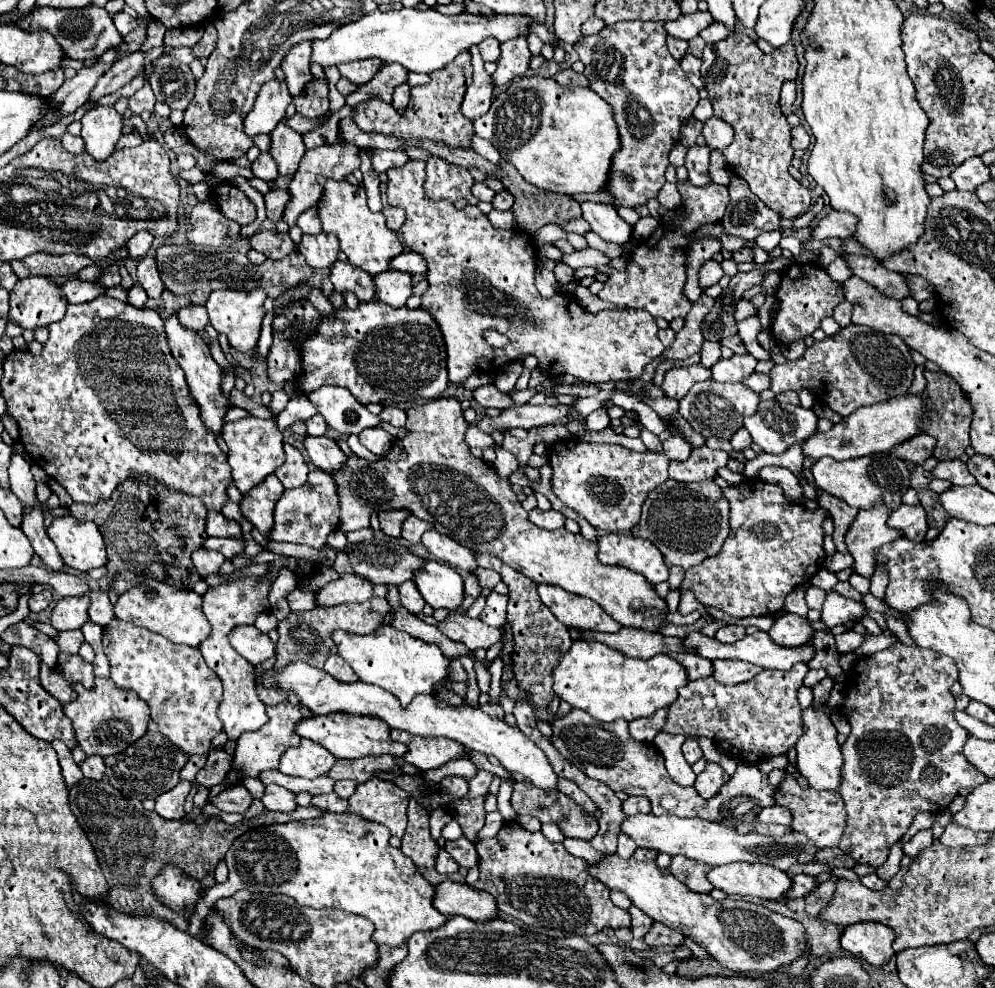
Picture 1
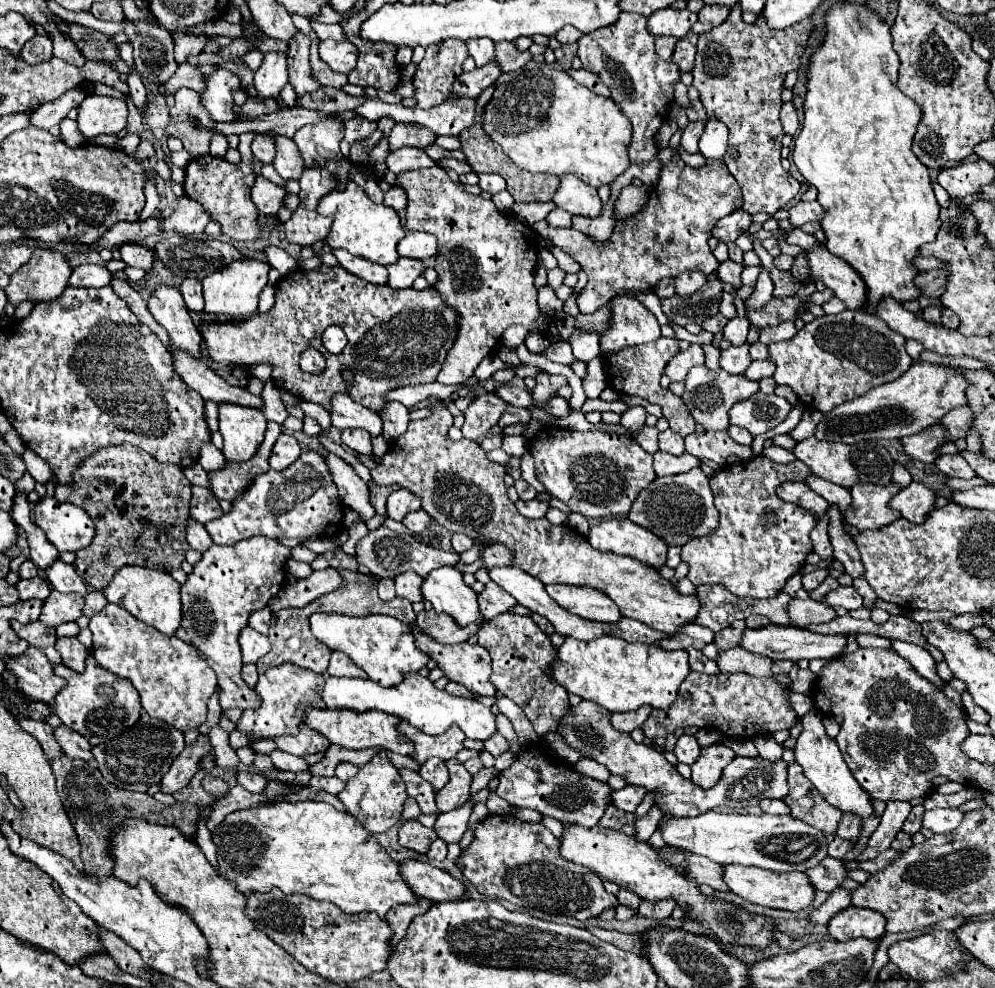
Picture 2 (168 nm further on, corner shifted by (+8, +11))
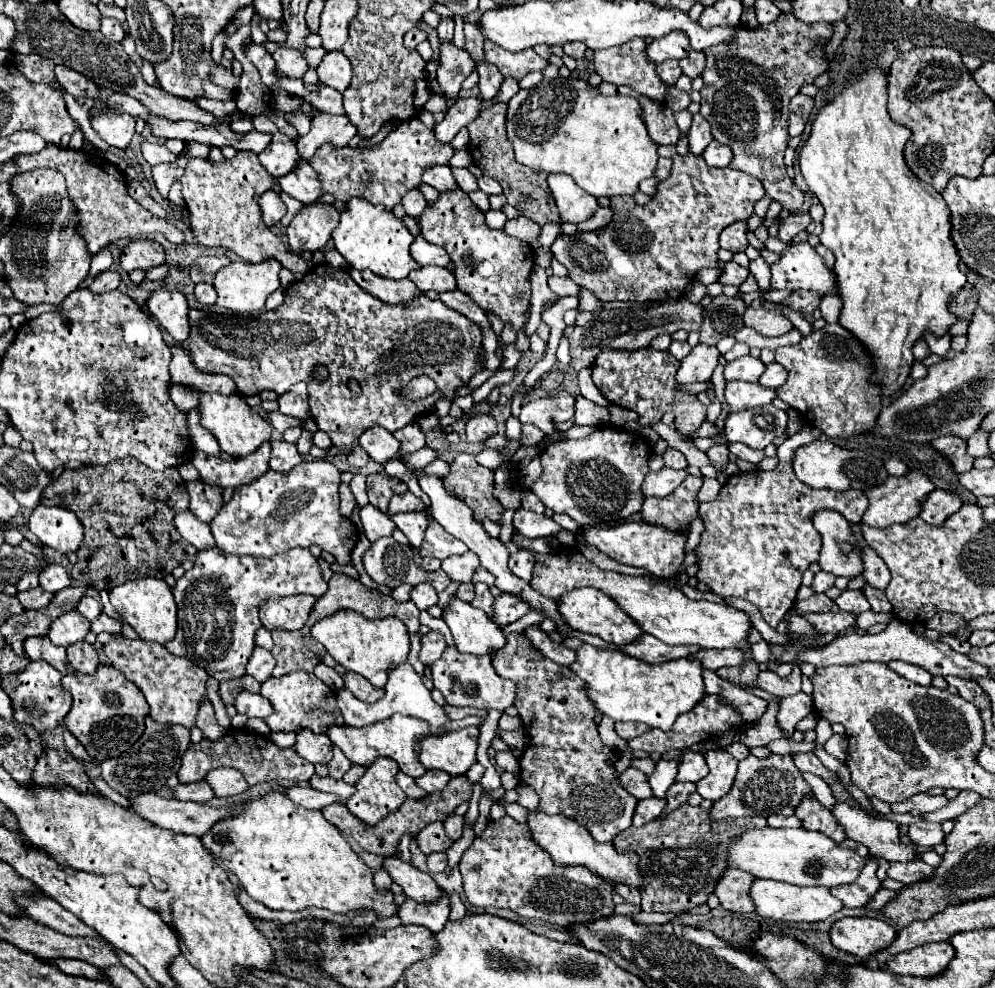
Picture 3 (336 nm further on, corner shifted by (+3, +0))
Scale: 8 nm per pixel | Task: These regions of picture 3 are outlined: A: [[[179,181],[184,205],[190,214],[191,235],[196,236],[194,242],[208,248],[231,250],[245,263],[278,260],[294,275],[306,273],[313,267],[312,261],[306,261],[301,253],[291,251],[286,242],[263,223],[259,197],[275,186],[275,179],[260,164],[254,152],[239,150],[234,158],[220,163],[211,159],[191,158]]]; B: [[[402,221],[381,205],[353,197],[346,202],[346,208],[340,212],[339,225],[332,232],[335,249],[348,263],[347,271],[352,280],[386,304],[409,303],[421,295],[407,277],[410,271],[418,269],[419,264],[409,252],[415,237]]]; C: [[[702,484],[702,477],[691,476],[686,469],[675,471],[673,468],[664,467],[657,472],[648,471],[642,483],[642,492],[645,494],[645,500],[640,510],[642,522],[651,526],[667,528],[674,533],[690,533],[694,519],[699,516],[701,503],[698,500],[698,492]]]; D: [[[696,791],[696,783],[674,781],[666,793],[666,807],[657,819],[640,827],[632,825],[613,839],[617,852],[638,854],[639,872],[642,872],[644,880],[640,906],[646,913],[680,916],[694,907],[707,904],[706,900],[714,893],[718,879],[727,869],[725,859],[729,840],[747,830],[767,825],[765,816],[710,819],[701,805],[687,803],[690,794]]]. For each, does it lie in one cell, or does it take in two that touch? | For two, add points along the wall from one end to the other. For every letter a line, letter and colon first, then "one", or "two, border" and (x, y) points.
A: one
B: two, border (349, 267), (351, 266), (359, 270), (370, 270), (383, 278), (400, 279), (406, 277)
C: two, border (689, 475), (667, 495), (645, 497)
D: two, border (686, 803), (682, 803), (660, 820), (656, 819)

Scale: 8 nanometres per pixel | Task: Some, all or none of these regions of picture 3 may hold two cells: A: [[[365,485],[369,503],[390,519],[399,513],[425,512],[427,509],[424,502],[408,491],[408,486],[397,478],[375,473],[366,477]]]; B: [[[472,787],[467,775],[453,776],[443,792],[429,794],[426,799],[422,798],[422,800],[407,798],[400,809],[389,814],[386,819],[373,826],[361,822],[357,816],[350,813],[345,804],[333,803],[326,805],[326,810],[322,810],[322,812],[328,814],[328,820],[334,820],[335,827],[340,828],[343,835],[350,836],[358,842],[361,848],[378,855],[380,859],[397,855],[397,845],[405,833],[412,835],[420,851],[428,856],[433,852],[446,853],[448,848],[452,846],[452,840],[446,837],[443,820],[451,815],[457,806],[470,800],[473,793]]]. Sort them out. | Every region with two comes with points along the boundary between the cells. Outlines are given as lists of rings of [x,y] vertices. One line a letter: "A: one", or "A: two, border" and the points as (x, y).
A: two, border (407, 491), (396, 493), (389, 500), (386, 512)
B: two, border (442, 821), (436, 820), (428, 823), (414, 837)

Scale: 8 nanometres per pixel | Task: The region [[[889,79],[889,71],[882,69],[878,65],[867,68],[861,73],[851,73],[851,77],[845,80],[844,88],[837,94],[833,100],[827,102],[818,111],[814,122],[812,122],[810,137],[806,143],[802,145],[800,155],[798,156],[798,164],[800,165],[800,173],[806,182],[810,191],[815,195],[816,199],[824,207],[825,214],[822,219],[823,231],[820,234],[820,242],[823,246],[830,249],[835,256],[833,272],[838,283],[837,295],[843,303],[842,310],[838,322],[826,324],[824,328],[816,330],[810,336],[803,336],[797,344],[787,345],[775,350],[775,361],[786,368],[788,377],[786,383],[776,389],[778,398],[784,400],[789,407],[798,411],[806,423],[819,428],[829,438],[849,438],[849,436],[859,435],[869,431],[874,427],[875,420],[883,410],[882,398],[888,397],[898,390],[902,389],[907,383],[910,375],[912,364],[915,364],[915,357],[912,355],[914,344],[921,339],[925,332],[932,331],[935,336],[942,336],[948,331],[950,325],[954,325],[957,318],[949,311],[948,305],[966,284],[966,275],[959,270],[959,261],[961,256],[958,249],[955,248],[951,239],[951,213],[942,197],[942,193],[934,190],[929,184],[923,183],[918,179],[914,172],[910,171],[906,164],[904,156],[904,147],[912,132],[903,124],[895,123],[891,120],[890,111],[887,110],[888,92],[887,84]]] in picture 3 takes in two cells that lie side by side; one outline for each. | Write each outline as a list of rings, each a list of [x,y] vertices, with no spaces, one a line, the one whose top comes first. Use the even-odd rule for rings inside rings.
[[[878,65],[867,68],[861,73],[852,72],[851,77],[845,80],[842,91],[818,111],[814,122],[812,122],[810,137],[802,145],[802,150],[800,150],[800,155],[798,156],[800,173],[802,173],[802,177],[810,191],[825,210],[824,218],[821,221],[823,231],[819,238],[823,246],[830,249],[835,256],[833,272],[838,283],[837,295],[843,303],[838,322],[846,330],[850,330],[866,346],[866,349],[869,349],[871,357],[875,358],[877,371],[871,380],[882,386],[883,397],[892,395],[902,389],[905,383],[908,384],[907,378],[909,378],[910,369],[912,364],[916,363],[915,357],[912,355],[912,347],[914,347],[915,342],[919,338],[921,339],[927,331],[934,332],[935,336],[942,336],[947,333],[948,327],[954,325],[957,321],[957,318],[949,311],[948,305],[953,295],[956,295],[967,282],[966,275],[959,270],[958,260],[960,260],[961,256],[951,239],[951,213],[942,197],[942,193],[934,190],[929,184],[923,183],[923,180],[918,179],[906,164],[904,147],[907,140],[910,140],[909,136],[913,134],[905,125],[897,124],[895,120],[891,120],[890,111],[887,110],[889,100],[887,92],[888,79],[889,71],[882,69]]]
[[[839,322],[826,324],[810,336],[803,336],[797,344],[777,348],[775,361],[786,368],[788,374],[786,383],[776,389],[777,396],[798,411],[806,423],[819,428],[832,439],[849,438],[874,427],[877,416],[883,410],[882,386],[871,380],[877,371],[875,358],[871,357],[869,349]]]

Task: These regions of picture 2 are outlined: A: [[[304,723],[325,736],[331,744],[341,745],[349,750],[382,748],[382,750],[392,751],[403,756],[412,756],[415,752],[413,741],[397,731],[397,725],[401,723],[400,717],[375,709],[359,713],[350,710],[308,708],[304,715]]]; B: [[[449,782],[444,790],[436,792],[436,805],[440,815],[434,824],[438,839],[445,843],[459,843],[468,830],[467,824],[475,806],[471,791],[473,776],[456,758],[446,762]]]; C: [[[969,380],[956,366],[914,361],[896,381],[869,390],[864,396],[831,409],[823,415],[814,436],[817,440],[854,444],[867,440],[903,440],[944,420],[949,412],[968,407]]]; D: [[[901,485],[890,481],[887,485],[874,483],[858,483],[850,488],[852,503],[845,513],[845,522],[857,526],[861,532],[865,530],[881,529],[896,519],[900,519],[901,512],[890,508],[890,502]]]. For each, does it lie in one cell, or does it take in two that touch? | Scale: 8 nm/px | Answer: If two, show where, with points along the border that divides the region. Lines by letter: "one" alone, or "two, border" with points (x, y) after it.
A: one
B: two, border (471, 797), (457, 808), (440, 812)
C: one
D: one

